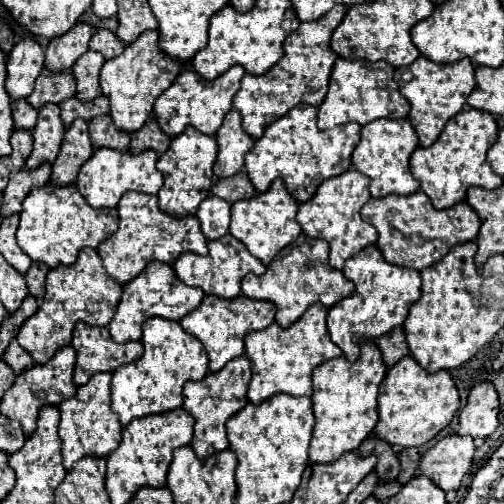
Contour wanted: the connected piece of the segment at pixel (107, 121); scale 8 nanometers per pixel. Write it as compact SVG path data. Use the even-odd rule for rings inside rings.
M99 115L89 121L89 135L93 147L111 147L119 151L127 151L131 135L127 131L119 131L111 119L111 115Z

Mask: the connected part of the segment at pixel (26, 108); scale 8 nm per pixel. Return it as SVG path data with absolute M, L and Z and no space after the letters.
M15 99L11 103L13 109L13 121L15 121L15 129L27 129L31 131L37 123L37 111L29 105L27 99Z

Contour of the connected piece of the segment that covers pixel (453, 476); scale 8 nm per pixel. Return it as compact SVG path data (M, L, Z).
M447 435L435 447L423 453L419 471L443 491L459 489L463 475L473 465L475 443L469 437Z

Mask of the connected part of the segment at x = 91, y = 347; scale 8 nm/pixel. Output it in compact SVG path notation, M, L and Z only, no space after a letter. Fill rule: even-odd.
M77 323L71 345L77 351L75 361L75 385L85 385L91 375L101 371L115 371L123 363L131 363L143 355L141 341L115 343L107 327L93 327Z

